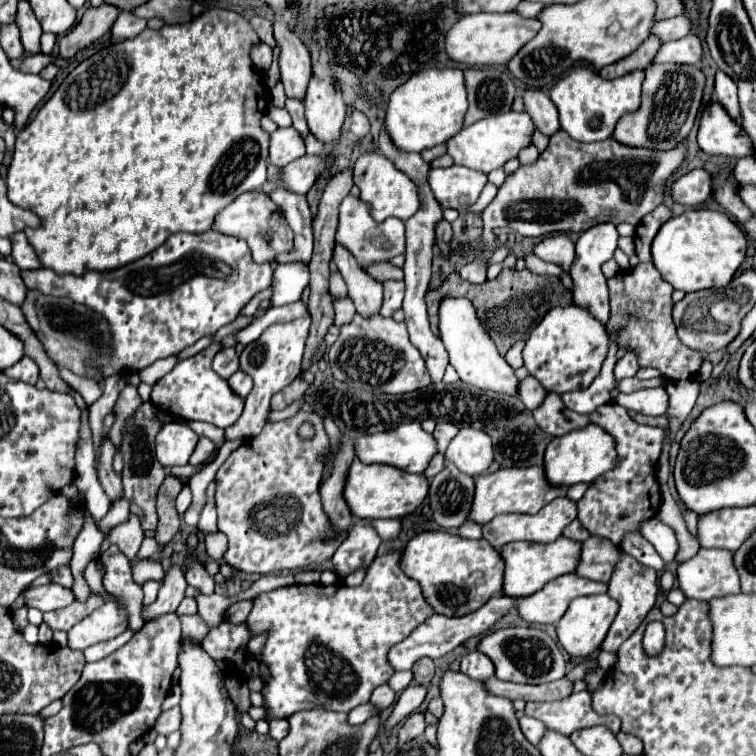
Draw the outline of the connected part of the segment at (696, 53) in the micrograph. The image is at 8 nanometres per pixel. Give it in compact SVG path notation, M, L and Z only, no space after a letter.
M687 34L681 40L667 42L655 54L653 64L697 64L701 60L701 42L697 34Z

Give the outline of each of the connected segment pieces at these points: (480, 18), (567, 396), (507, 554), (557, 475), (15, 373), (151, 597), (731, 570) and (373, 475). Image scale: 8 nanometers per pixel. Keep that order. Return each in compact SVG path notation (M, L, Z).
M515 12L467 14L467 16L459 18L447 32L447 40L445 40L447 56L449 56L449 60L467 64L467 66L507 64L515 56L515 52L519 52L539 32L539 28L541 28L539 20L535 20L535 18L527 20Z
M611 344L609 354L603 362L603 368L601 368L599 376L593 380L593 384L589 388L561 394L563 404L567 408L571 408L579 414L591 414L591 412L595 412L595 408L599 408L601 404L607 404L611 400L611 390L617 386L617 380L613 376L613 366L617 362L615 352L617 352L617 346Z
M565 536L555 540L555 544L505 544L499 550L505 562L503 594L511 598L529 596L541 590L549 580L563 576L563 574L571 574L571 570L575 570L575 564L579 560L579 548L581 548L579 542L569 540Z
M587 426L583 430L569 432L565 436L553 438L545 450L545 478L551 486L573 486L579 482L593 482L597 476L605 474L615 466L615 444L611 436L599 426Z
M21 358L15 366L11 366L11 368L7 368L7 370L3 370L9 378L13 378L13 380L21 380L21 382L25 382L25 384L35 384L37 380L39 380L39 368L37 368L37 364L31 360L31 358Z
M157 580L157 582L145 582L145 584L143 584L143 592L145 592L143 604L145 604L145 606L147 606L147 604L153 604L153 602L157 600L159 588L161 588L161 582L159 582L159 580Z
M701 548L697 556L681 562L677 568L677 580L681 592L695 600L713 600L741 592L733 554L717 548Z
M353 460L345 484L345 500L355 518L403 518L413 514L429 492L429 480L419 474L409 474L393 466L385 464L363 464L361 460Z

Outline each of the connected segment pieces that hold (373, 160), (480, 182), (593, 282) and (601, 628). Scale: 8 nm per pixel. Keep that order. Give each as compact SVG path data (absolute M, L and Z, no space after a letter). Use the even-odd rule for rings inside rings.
M375 152L361 154L353 166L353 182L361 190L359 198L369 206L369 212L377 222L383 222L389 216L407 220L419 210L419 196L415 184L403 172L399 172L393 166L393 162L383 154L375 154Z
M455 164L451 168L431 168L427 182L441 208L465 212L479 198L483 186L487 184L487 176Z
M599 224L585 230L575 244L575 260L569 268L569 274L573 280L573 302L577 306L587 306L591 314L603 324L607 324L609 320L609 294L607 294L607 282L605 282L607 278L601 272L601 264L613 258L613 252L617 248L617 238L619 234L613 224Z
M591 594L591 596L579 596L575 598L563 618L557 624L557 636L559 644L569 656L579 656L579 658L589 658L593 652L601 648L601 642L607 636L607 630L619 610L617 600L613 600L609 594Z

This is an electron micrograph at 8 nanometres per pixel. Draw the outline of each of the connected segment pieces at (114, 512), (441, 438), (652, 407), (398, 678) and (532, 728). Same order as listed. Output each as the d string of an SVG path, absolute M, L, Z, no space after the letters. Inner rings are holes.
M121 498L121 500L117 500L117 502L111 504L111 510L107 512L107 516L103 520L97 522L97 528L107 536L117 524L125 522L127 516L129 516L129 500Z
M449 422L437 424L433 436L435 436L435 440L437 440L437 450L439 450L439 454L443 454L443 452L447 450L449 442L453 440L453 436L455 436L457 432L459 432L459 428L457 428L455 424L449 424Z
M657 386L649 390L637 390L631 394L617 394L615 402L633 412L641 412L647 416L663 416L669 406L669 394L663 386Z
M407 671L408 673L396 673L396 674L393 674L391 679L390 679L390 682L391 682L391 688L395 691L395 692L399 692L399 691L403 691L406 687L407 687L407 684L406 683L409 683L412 678L413 678L413 675L411 673L411 671ZM394 682L396 682L396 687L394 687Z
M523 716L523 718L519 720L519 724L521 724L521 730L523 730L525 738L527 738L531 744L535 744L535 746L539 744L539 740L541 740L541 736L543 736L543 730L547 730L543 722L533 720L533 718L529 718L529 716Z

